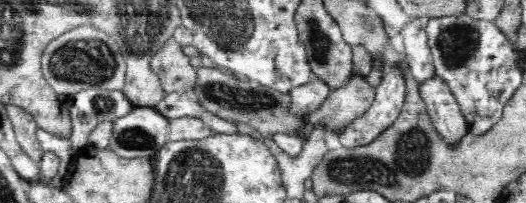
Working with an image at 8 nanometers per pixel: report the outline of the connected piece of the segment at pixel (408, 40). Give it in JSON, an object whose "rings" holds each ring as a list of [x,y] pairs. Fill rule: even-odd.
{"rings":[[[408,21],[400,33],[405,46],[404,59],[406,59],[406,65],[420,86],[430,77],[437,75],[432,55],[429,52],[427,33],[420,27],[419,23],[414,21]]]}

